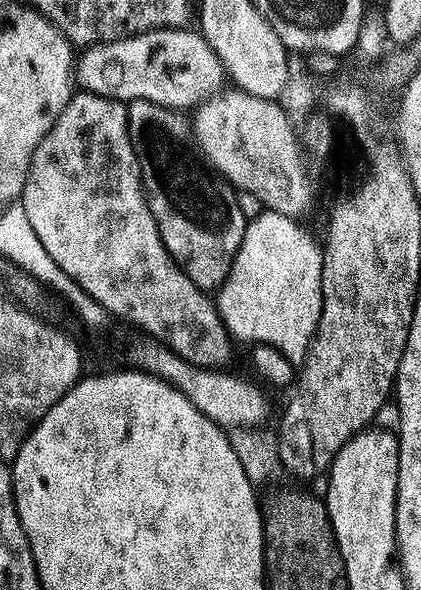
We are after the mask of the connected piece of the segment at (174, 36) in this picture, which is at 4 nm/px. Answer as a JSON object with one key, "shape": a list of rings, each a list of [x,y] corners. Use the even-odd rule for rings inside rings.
{"shape":[[[187,26],[158,28],[152,32],[143,32],[139,36],[123,36],[119,40],[104,40],[101,44],[84,47],[83,57],[80,60],[78,57],[73,64],[74,83],[84,92],[92,92],[95,96],[108,96],[111,100],[148,100],[176,110],[198,106],[210,100],[224,87],[225,73],[223,64],[203,37],[202,31],[190,32],[189,29]]]}

